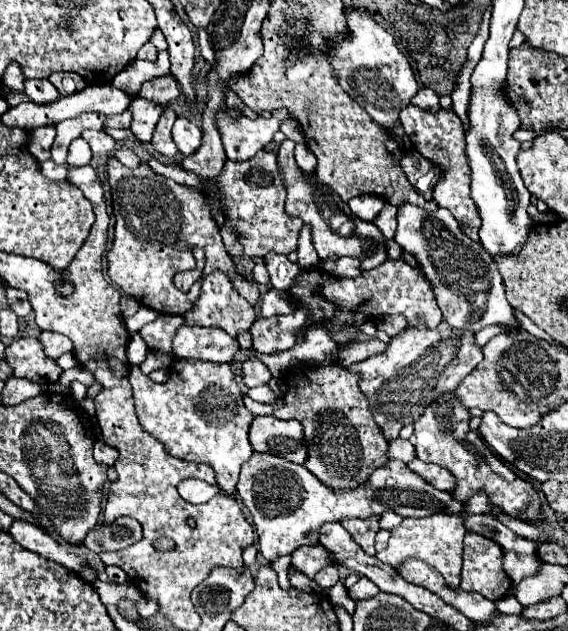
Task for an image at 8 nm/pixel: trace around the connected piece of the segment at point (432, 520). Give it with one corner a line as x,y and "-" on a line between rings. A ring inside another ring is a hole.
431,514
425,518
405,518
395,530
391,530
389,546
383,552
377,552
377,560
399,566
401,562
409,558
423,560
431,564
439,574
445,578
445,584
459,588
461,582
461,556
463,556
463,538
465,538
465,526
463,516
459,514

